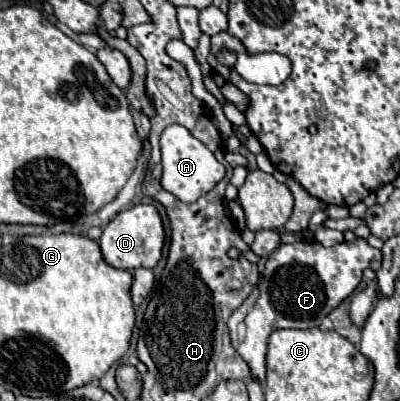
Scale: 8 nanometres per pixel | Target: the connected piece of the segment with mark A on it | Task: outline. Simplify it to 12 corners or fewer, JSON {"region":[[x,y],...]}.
{"region":[[186,128],[160,136],[162,186],[196,202],[224,166]]}

